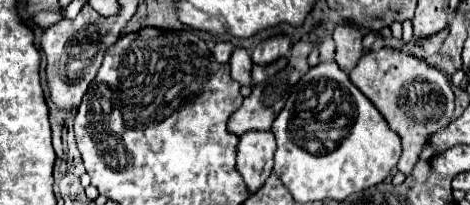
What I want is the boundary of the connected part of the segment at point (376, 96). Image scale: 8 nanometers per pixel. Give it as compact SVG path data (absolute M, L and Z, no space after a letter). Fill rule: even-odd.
M381 48L365 52L355 68L349 72L351 82L375 104L375 108L387 118L391 130L401 136L401 158L397 162L399 172L409 174L423 150L425 138L439 128L447 126L453 116L453 90L447 78L425 60L411 56L395 48Z

